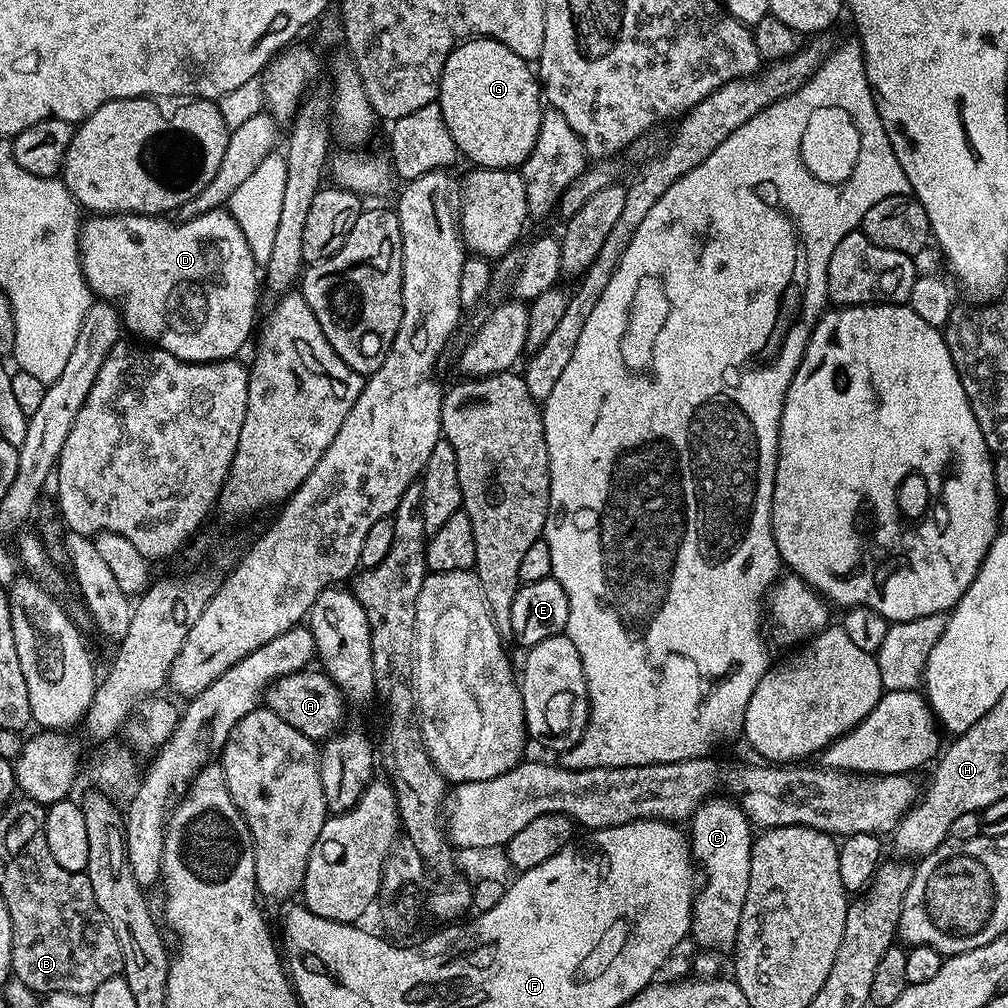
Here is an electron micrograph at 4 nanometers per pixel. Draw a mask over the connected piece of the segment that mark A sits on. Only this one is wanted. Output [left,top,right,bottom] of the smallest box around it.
[262,670,346,742]

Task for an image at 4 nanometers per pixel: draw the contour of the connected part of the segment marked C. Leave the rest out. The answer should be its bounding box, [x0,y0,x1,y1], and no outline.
[690,798,754,954]

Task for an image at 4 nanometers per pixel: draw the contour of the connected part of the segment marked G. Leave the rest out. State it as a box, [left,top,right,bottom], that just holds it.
[438,38,544,169]

